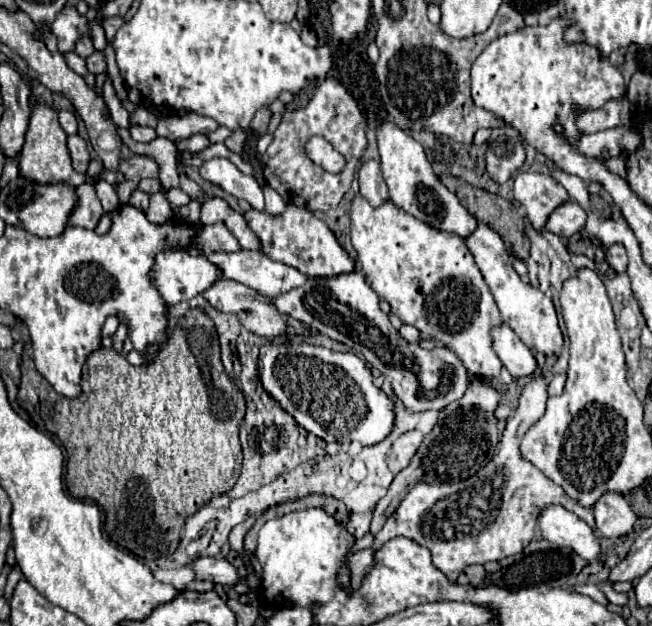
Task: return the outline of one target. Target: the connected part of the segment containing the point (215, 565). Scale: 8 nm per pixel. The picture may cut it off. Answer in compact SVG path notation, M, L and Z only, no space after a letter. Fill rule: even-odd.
M198 558L192 568L196 570L198 580L212 580L222 586L236 586L240 582L238 570L228 560L218 558Z

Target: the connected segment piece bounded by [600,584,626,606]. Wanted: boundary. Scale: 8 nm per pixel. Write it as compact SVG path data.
M600 584L600 590L608 596L608 600L612 602L612 604L618 604L618 606L626 606L626 594L620 594L620 592L614 592L612 588L610 588L610 584Z

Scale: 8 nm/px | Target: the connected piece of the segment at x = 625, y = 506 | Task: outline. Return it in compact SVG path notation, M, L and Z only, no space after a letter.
M612 492L600 498L600 504L596 504L594 508L594 516L596 516L598 534L612 540L630 534L636 522L636 514L630 510L628 500Z

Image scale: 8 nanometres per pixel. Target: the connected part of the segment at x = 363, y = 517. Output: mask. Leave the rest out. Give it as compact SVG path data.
M373 512L353 514L345 528L356 539L360 539L369 531L372 515Z

